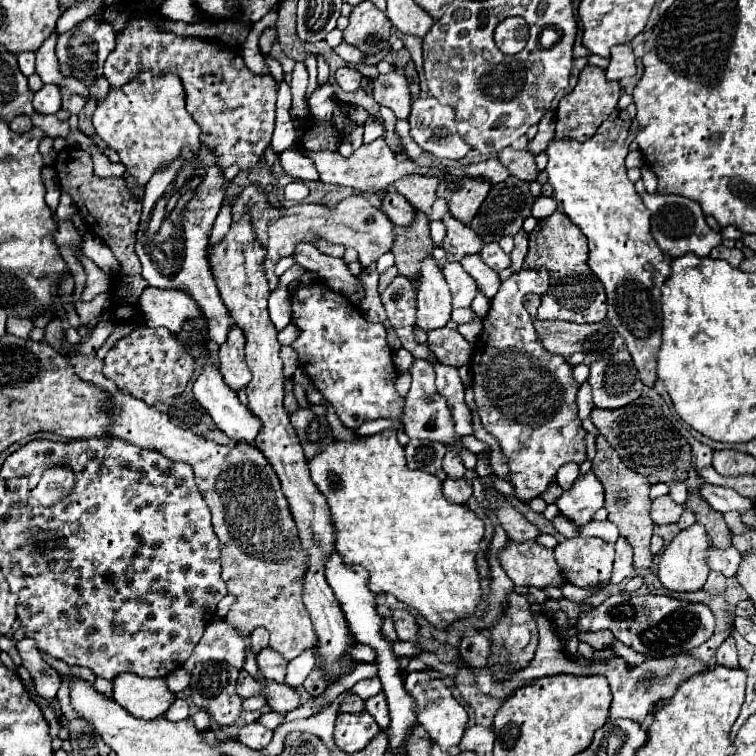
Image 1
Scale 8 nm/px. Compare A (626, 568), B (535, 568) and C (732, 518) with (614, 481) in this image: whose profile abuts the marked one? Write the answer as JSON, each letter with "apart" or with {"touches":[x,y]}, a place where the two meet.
{"A":{"touches":[631,548]},"B":"apart","C":"apart"}

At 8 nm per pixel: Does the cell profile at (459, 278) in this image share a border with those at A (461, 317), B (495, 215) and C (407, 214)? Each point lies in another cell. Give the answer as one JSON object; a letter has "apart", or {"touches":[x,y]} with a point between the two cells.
{"A":{"touches":[461,307]},"B":"apart","C":"apart"}

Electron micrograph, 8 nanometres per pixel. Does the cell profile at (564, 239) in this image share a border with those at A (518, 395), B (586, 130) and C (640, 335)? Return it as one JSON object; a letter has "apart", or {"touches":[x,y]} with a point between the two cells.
{"A":{"touches":[546,272]},"B":"apart","C":{"touches":[587,257]}}

